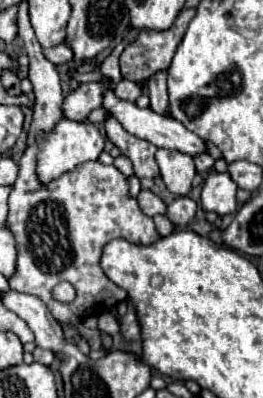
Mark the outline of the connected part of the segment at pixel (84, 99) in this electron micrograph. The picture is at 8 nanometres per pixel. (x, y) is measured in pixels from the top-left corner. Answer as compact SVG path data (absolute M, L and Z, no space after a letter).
M104 78L102 82L80 84L74 92L70 92L64 98L62 116L68 118L68 120L84 122L86 116L90 114L90 110L102 106L102 94L106 94L106 90L110 90L108 78Z

